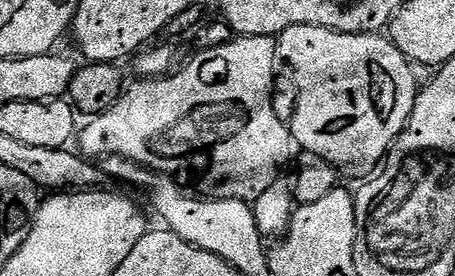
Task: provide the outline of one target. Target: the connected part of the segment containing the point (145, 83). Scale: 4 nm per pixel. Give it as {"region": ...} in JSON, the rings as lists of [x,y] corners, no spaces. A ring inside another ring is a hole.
{"region":[[[237,35],[234,40],[230,41],[228,45],[218,46],[216,49],[206,49],[204,51],[197,51],[195,53],[196,57],[193,58],[192,61],[189,62],[188,65],[185,66],[184,69],[179,72],[179,70],[173,71],[171,74],[166,76],[161,76],[159,78],[140,78],[135,82],[137,84],[129,83],[127,87],[121,91],[120,96],[114,102],[114,106],[110,106],[110,110],[106,110],[101,114],[101,116],[93,116],[91,119],[87,121],[88,124],[79,129],[78,132],[78,141],[80,140],[80,145],[78,145],[79,151],[83,153],[85,157],[88,158],[103,158],[105,156],[121,156],[122,158],[130,158],[135,164],[140,164],[144,168],[149,168],[152,172],[163,172],[165,174],[181,174],[180,172],[193,172],[196,175],[196,180],[200,183],[199,191],[201,193],[207,194],[211,199],[214,200],[247,200],[249,202],[255,202],[262,194],[266,194],[266,190],[270,190],[270,186],[274,186],[274,182],[276,180],[281,179],[282,172],[280,172],[280,167],[283,166],[284,163],[291,161],[294,156],[294,151],[292,152],[292,148],[294,149],[294,141],[292,139],[292,129],[289,127],[287,123],[284,124],[280,121],[280,116],[276,113],[276,108],[272,105],[272,75],[276,72],[276,64],[278,65],[278,44],[273,37],[270,36],[241,36]]]}

